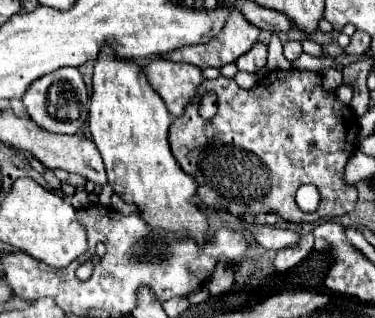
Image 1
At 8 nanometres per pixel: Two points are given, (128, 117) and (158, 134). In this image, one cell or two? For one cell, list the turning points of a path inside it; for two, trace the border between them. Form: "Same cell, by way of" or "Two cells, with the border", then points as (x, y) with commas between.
Same cell, by way of (144, 126)

